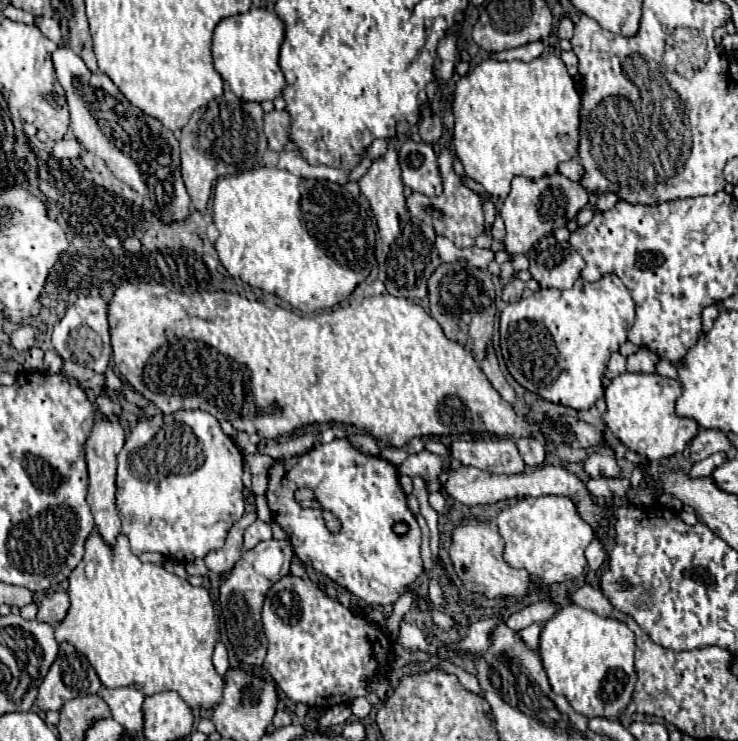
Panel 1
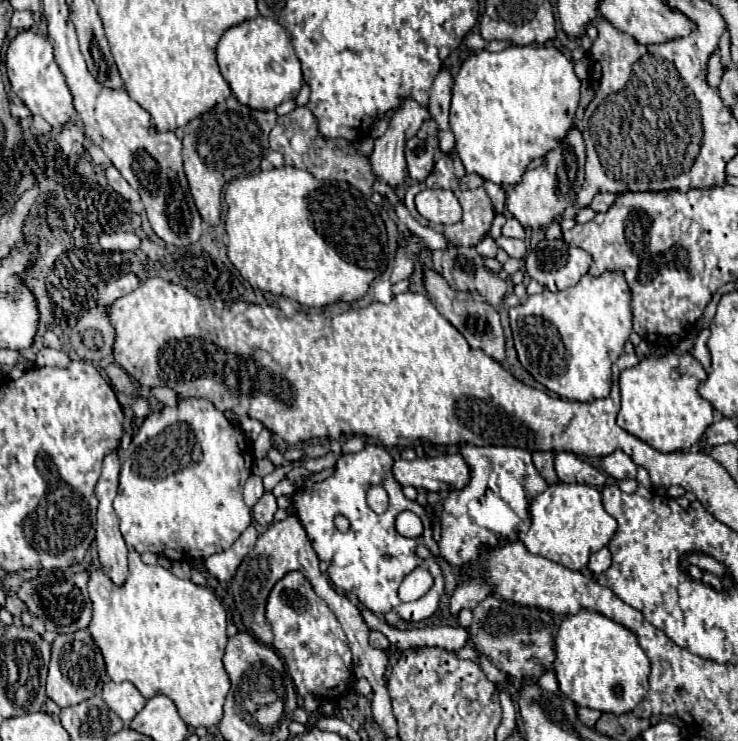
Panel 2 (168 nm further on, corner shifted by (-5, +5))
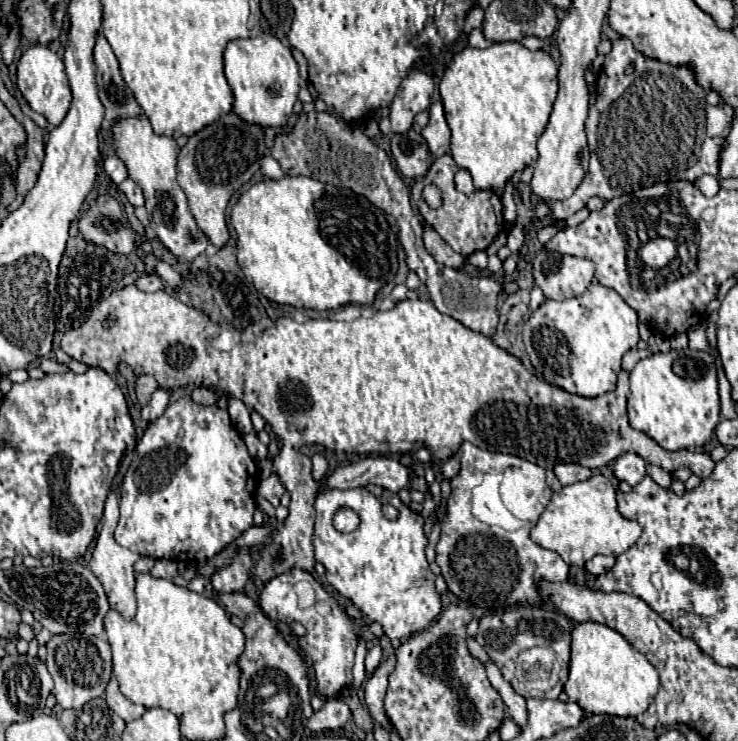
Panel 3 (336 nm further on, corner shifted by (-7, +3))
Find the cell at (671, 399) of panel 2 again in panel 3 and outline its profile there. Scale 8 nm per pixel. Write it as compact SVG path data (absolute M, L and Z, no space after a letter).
M671 349L667 353L653 353L651 357L641 359L631 371L631 397L627 403L631 427L645 431L651 439L655 439L663 449L695 449L705 445L717 423L719 423L719 383L717 383L717 367L715 359L707 351L693 349Z

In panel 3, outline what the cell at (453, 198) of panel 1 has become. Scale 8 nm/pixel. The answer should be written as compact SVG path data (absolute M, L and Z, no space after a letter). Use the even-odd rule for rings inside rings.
M451 155L437 157L435 163L429 167L427 175L415 181L415 185L411 189L411 197L417 203L417 209L419 209L419 213L423 217L423 221L429 223L455 253L459 253L463 257L469 257L475 251L487 249L491 245L491 241L499 235L499 231L505 227L503 205L501 205L499 197L495 201L495 193L493 191L475 191L471 195L465 195L465 193L457 191L455 183L453 183L453 175L455 175L453 157ZM429 183L437 185L443 191L443 205L439 209L431 209L421 197L421 189L425 185L429 185Z

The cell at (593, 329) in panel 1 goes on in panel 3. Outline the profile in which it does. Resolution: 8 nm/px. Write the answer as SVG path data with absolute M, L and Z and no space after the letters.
M591 283L581 297L545 301L523 325L523 341L537 375L581 395L599 397L615 389L621 357L639 341L637 313L613 289Z

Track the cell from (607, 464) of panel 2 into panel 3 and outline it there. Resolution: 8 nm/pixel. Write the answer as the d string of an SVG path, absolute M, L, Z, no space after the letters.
M625 453L615 461L613 473L619 481L627 481L631 487L635 487L647 475L645 467L647 463L643 461L643 457L639 457L637 453Z

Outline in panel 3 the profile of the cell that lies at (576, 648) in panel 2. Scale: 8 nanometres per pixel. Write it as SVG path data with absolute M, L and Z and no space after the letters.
M579 623L571 633L571 665L565 693L585 713L607 713L619 717L637 717L659 691L657 669L637 653L629 641L615 629L601 623Z

